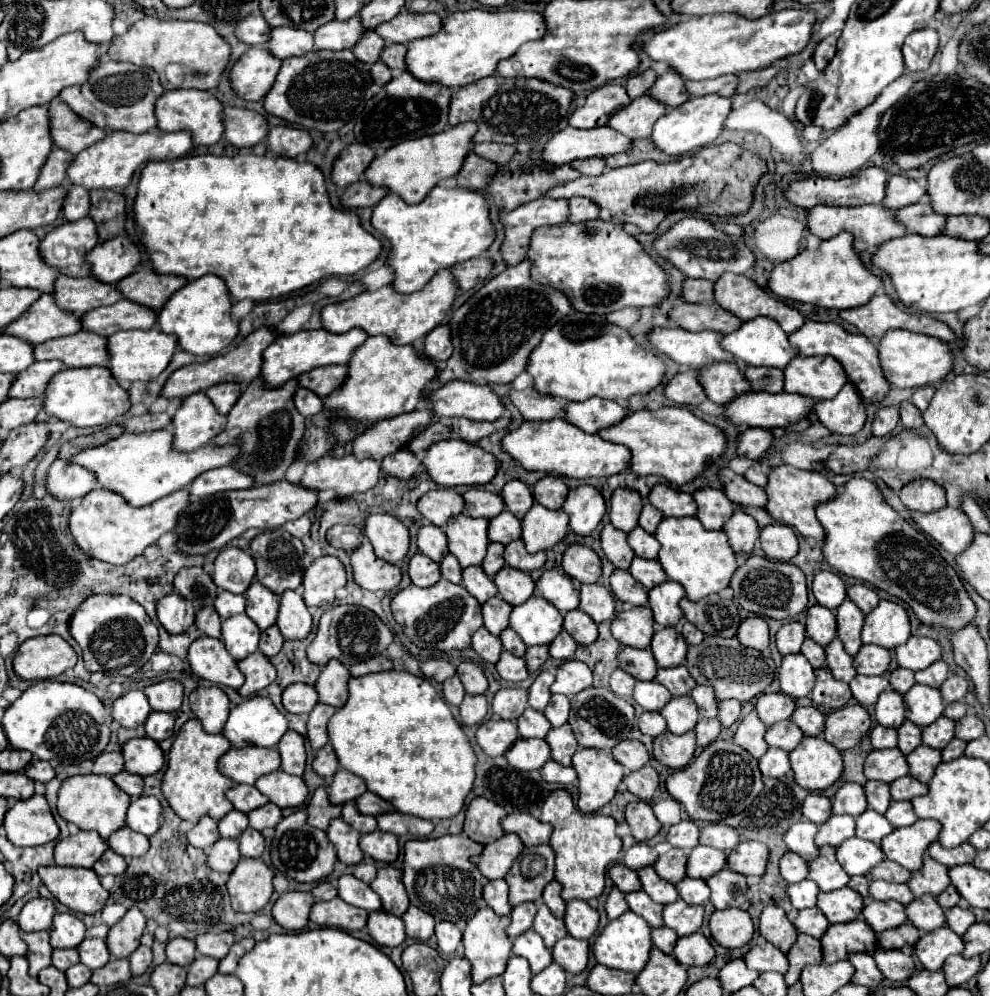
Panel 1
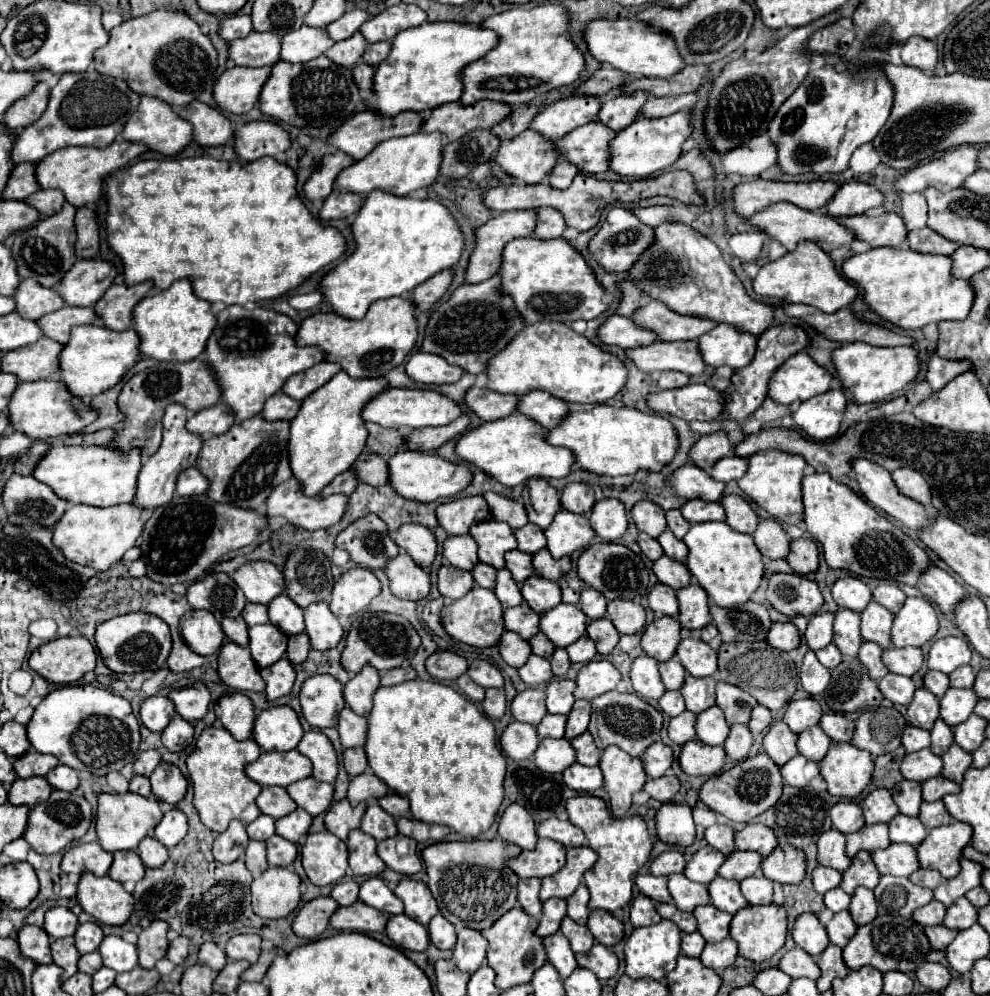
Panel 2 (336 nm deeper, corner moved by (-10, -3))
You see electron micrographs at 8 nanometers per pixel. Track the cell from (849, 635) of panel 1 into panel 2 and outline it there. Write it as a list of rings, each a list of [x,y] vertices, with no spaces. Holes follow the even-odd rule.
[[[871,600],[859,616],[861,616],[861,638],[867,642],[875,642],[881,648],[889,648],[891,646],[889,628],[893,624],[893,614],[875,600]]]

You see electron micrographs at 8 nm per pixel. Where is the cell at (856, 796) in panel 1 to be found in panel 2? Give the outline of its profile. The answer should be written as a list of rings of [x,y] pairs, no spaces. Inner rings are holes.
[[[885,788],[871,790],[867,798],[861,804],[863,816],[867,824],[877,824],[877,822],[889,822],[893,816],[899,814],[899,808],[895,806],[891,792]]]

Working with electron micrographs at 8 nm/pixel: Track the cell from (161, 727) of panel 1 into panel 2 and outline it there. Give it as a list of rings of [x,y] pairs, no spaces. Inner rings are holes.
[[[175,716],[169,722],[169,726],[161,732],[161,738],[163,738],[163,746],[169,752],[181,752],[193,740],[193,726],[191,726],[191,722],[183,720],[181,716]]]

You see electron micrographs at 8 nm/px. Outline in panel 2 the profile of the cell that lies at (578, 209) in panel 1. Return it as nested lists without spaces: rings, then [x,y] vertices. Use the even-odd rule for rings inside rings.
[[[539,208],[537,216],[539,216],[539,222],[533,232],[533,236],[537,236],[537,238],[545,238],[545,240],[557,238],[567,230],[565,218],[561,216],[561,212],[557,212],[553,208]]]

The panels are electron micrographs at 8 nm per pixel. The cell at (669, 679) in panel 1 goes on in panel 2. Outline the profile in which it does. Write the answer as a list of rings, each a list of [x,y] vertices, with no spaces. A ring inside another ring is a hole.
[[[687,676],[681,686],[681,694],[685,698],[687,710],[693,714],[703,712],[715,704],[715,678],[693,678]]]

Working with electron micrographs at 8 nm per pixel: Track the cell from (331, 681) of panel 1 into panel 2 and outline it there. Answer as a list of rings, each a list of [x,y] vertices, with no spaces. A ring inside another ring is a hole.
[[[373,666],[361,668],[361,672],[343,686],[345,704],[359,716],[367,716],[371,710],[371,696],[379,688],[379,672]]]

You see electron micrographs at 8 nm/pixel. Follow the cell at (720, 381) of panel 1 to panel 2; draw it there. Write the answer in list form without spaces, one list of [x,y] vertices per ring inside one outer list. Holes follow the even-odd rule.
[[[653,342],[649,346],[627,350],[627,356],[647,374],[673,370],[701,376],[707,370],[697,342]]]

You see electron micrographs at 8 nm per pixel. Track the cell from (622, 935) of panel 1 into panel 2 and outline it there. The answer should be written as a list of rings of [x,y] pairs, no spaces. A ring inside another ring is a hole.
[[[661,920],[655,926],[635,928],[633,934],[625,940],[625,974],[631,978],[653,978],[661,980],[675,968],[675,960],[681,952],[681,934],[677,924],[671,920]]]

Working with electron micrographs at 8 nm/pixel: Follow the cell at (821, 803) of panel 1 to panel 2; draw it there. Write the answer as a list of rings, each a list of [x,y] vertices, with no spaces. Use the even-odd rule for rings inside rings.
[[[841,800],[831,808],[831,820],[833,820],[833,828],[837,828],[843,834],[851,834],[857,832],[859,828],[865,826],[863,814],[859,804],[851,802],[851,800]]]

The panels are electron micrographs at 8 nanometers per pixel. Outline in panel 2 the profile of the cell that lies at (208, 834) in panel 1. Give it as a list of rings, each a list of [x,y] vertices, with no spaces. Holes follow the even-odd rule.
[[[231,820],[229,828],[215,838],[213,856],[223,864],[233,862],[245,852],[245,844],[249,844],[245,824],[241,824],[239,820]]]

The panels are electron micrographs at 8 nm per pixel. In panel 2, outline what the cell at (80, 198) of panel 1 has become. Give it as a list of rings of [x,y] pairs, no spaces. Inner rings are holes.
[[[39,190],[33,196],[29,196],[25,202],[37,208],[43,216],[53,216],[63,208],[65,196],[59,190]]]

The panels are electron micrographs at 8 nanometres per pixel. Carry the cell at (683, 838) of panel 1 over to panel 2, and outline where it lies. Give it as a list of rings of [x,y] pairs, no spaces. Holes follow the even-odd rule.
[[[715,824],[715,826],[711,826],[711,828],[705,830],[705,840],[707,840],[709,846],[713,846],[713,848],[717,848],[721,854],[729,856],[729,854],[735,850],[735,848],[731,848],[731,846],[735,846],[735,844],[733,844],[733,834],[735,834],[735,830],[733,830],[731,826]]]

